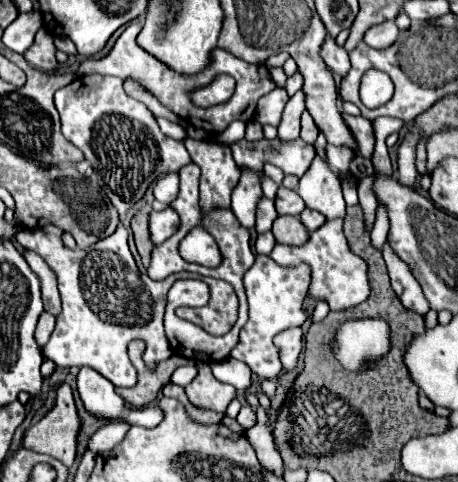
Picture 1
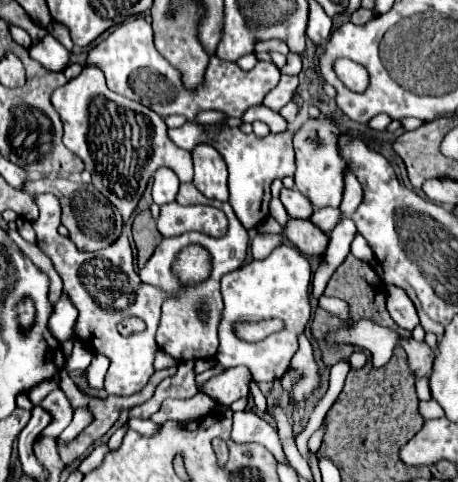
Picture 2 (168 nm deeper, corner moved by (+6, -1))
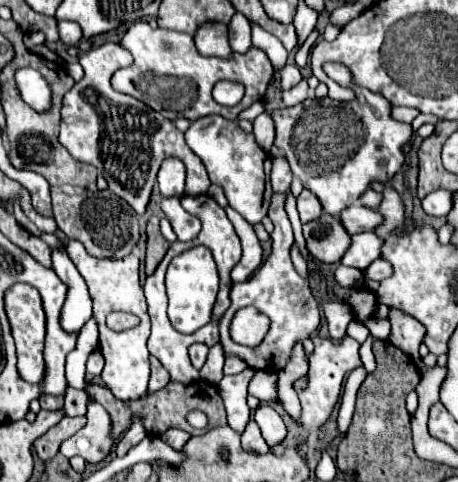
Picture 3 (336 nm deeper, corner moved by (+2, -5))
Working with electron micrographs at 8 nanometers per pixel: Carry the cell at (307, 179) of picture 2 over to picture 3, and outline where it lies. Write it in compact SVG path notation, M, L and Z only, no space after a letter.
M358 93L354 101L308 97L294 107L280 107L272 111L272 119L276 123L274 145L286 155L292 173L302 181L302 185L320 199L326 213L338 215L342 209L358 201L374 181L386 183L400 171L404 163L402 145L410 139L412 127L408 123L394 121L394 117L390 117L390 109L392 105L386 101L386 97L378 93Z

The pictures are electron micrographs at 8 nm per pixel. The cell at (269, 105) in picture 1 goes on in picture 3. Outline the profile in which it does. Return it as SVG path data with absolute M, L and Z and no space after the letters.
M294 53L288 55L288 61L286 61L284 69L280 71L280 77L282 77L282 89L292 89L294 85L298 85L302 81L300 69L294 63Z

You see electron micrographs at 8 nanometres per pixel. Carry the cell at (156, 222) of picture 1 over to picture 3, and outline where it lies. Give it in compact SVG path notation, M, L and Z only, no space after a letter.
M164 197L160 207L178 235L178 241L192 241L200 233L200 221L182 209L180 197Z

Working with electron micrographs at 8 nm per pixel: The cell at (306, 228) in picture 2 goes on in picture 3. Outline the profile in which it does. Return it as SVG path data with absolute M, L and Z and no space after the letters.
M322 213L320 219L306 223L304 237L308 251L322 263L338 263L352 243L340 217L328 213Z

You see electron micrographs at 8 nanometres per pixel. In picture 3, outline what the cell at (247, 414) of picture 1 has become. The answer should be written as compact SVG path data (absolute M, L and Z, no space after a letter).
M250 421L250 423L246 425L246 431L242 433L242 447L244 447L246 451L258 453L258 455L268 453L268 445L266 445L266 441L264 441L264 437L262 437L256 421Z

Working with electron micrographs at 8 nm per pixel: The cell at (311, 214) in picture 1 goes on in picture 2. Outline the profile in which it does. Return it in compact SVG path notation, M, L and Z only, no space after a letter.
M326 207L326 209L314 209L310 221L314 221L314 225L318 225L318 229L322 229L324 233L328 233L340 221L340 211L338 209L330 209L330 207Z

